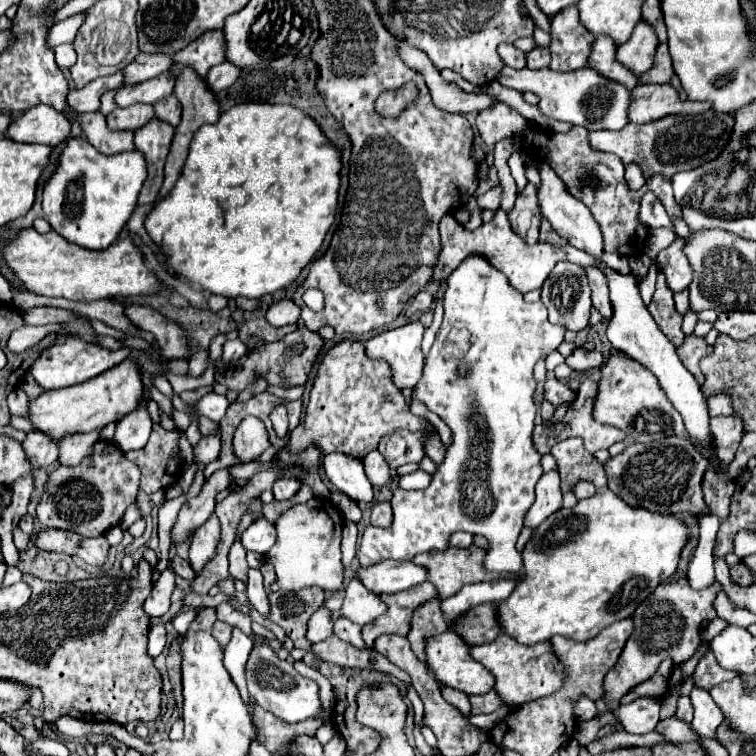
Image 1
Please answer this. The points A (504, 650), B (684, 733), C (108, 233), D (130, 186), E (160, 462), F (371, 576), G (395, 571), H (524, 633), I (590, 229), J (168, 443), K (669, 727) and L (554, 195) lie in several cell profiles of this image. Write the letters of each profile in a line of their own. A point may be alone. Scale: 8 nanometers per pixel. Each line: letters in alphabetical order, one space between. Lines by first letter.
A
B K
C D
E J
F G
H
I L

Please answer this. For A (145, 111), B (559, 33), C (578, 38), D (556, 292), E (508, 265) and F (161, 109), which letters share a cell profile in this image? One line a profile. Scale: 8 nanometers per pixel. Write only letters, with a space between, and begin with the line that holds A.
A
B C
D
E
F

